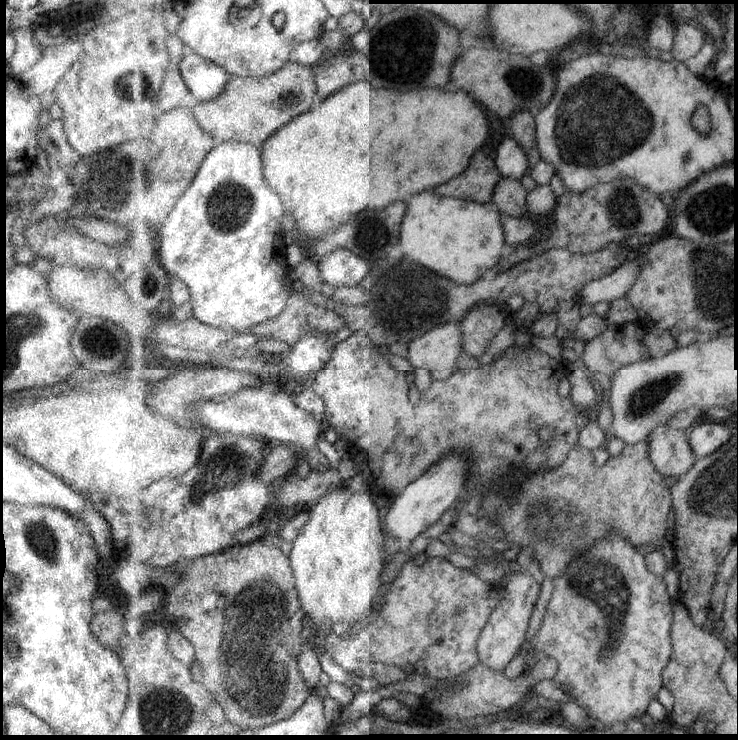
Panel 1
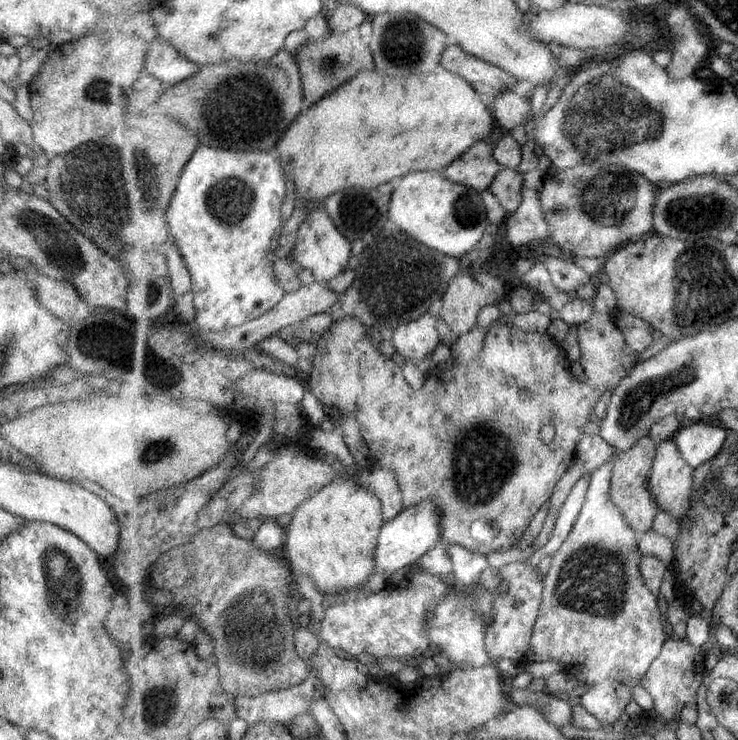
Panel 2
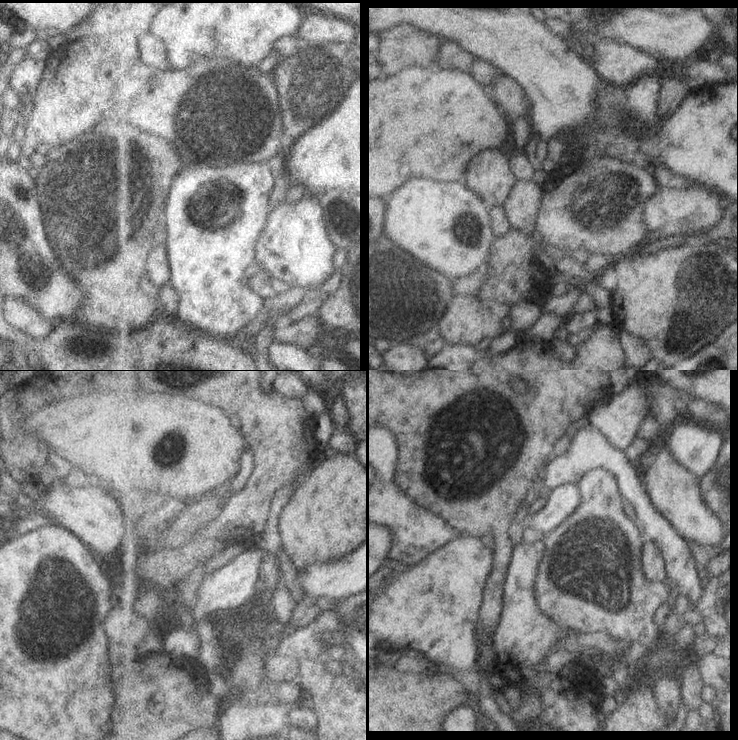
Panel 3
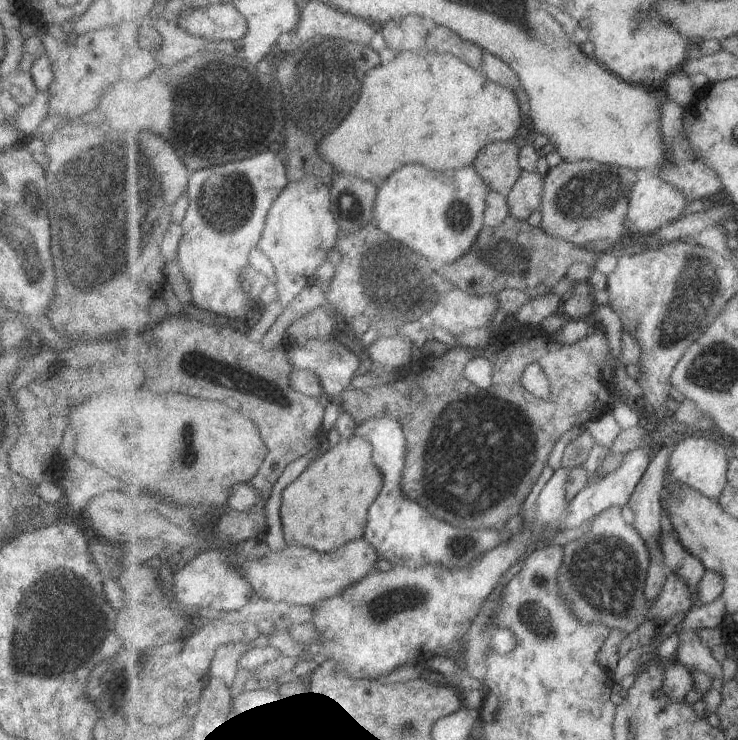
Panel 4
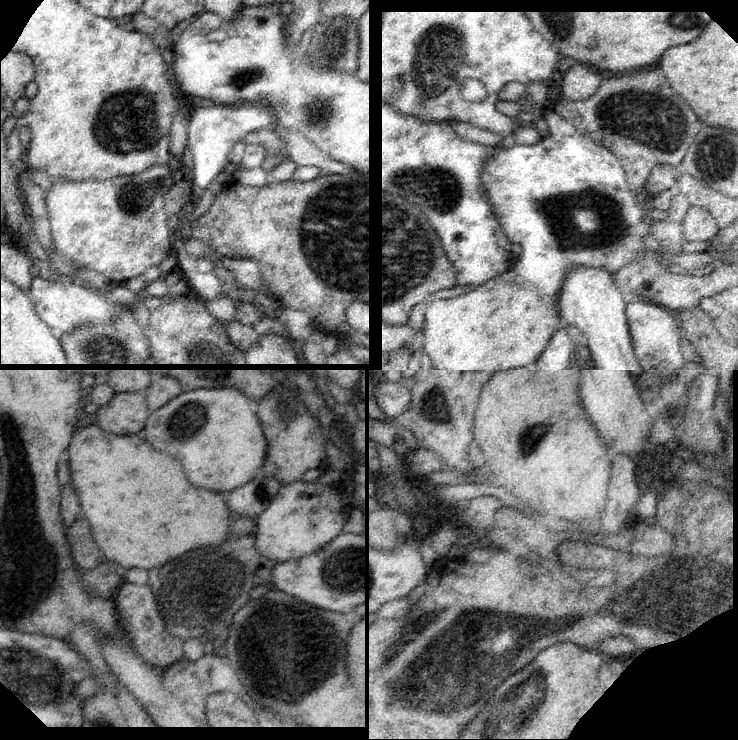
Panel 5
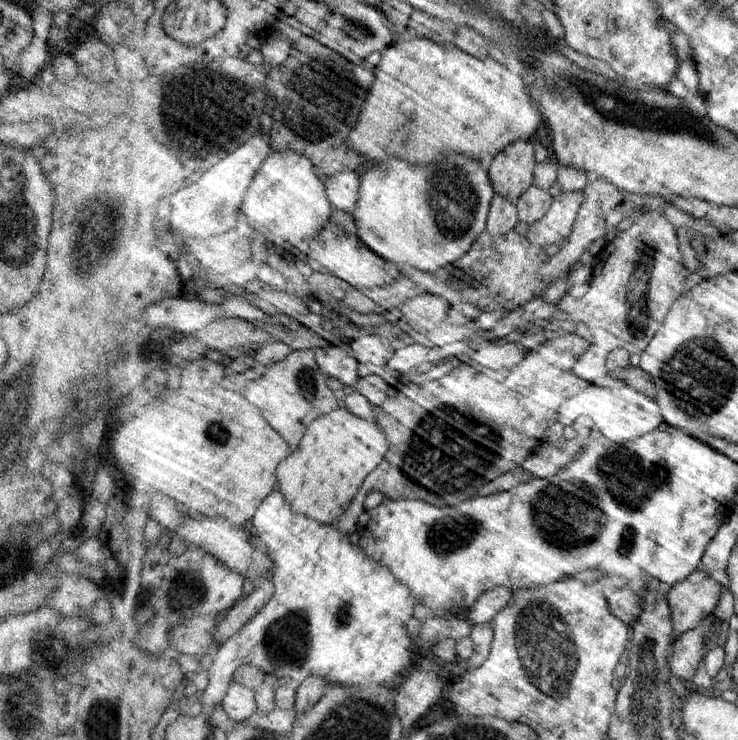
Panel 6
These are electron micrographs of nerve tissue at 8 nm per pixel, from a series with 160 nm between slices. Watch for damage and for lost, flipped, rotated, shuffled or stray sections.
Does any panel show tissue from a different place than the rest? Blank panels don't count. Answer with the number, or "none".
none

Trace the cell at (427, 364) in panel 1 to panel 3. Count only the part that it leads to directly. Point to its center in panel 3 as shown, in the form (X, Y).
(403, 358)

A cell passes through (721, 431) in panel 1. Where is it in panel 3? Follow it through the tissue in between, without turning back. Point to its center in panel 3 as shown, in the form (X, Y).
(697, 447)

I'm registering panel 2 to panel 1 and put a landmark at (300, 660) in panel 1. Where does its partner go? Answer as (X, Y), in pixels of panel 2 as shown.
(301, 642)

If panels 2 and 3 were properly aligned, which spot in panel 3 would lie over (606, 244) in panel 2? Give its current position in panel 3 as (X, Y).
(616, 255)

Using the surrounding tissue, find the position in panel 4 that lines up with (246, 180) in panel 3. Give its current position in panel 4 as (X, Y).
(255, 177)

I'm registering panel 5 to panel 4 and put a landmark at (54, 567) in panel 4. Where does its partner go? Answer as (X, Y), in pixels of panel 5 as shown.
(722, 452)

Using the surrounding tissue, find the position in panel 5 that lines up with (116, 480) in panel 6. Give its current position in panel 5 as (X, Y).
(617, 478)

